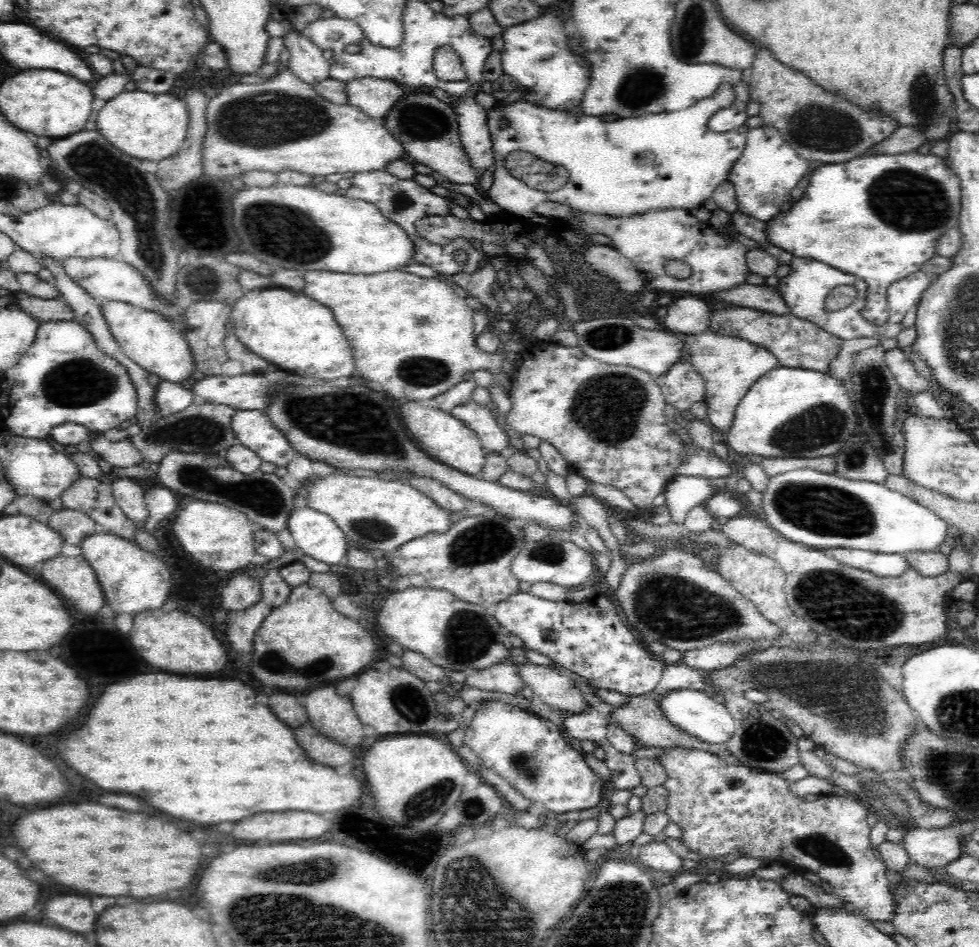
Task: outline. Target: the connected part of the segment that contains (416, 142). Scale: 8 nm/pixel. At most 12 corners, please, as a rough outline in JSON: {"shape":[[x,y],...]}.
{"shape":[[404,92],[383,118],[411,161],[454,184],[482,172],[456,110]]}

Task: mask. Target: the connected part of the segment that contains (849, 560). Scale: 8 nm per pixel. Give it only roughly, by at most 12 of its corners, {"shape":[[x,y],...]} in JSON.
{"shape":[[834,548],[832,558],[881,577],[909,567],[902,554]]}

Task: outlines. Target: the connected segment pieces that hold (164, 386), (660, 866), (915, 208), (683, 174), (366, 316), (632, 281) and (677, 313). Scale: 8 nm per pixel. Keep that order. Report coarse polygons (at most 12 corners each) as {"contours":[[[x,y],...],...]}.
{"contours":[[[180,383],[156,386],[158,416],[182,412],[193,403]],[[664,841],[637,850],[637,863],[658,873],[674,873],[682,858]],[[918,151],[811,173],[768,242],[865,280],[861,315],[959,226],[960,177]],[[722,81],[670,114],[602,122],[487,107],[490,200],[630,216],[709,205],[746,124]],[[306,272],[356,370],[430,400],[503,356],[436,277]],[[608,245],[584,246],[592,272],[622,294],[642,292],[643,277]],[[680,298],[666,308],[664,326],[694,336],[708,332],[710,306]]]}

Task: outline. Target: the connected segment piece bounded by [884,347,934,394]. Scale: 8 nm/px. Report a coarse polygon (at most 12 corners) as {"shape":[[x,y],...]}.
{"shape":[[896,347],[884,352],[884,362],[899,388],[932,392],[934,386]]}

